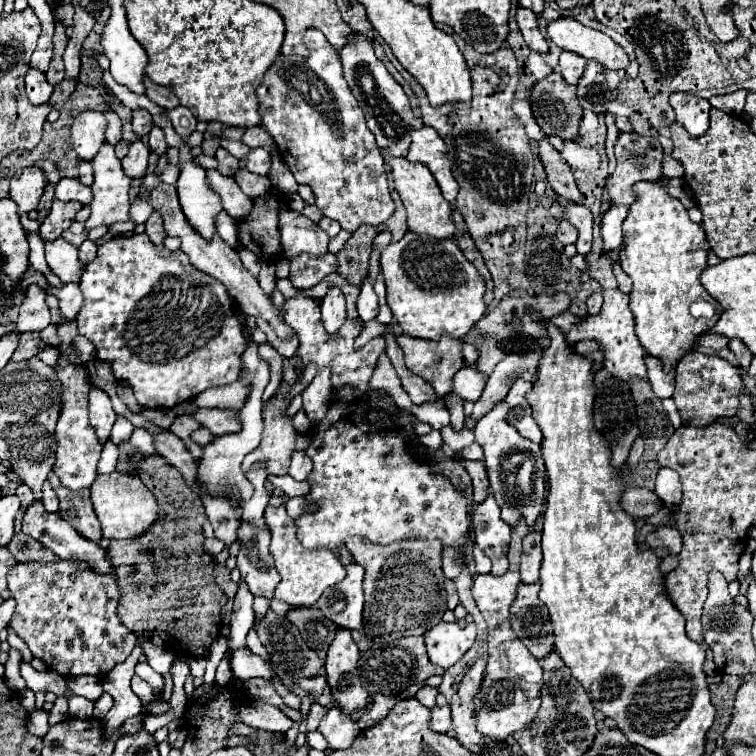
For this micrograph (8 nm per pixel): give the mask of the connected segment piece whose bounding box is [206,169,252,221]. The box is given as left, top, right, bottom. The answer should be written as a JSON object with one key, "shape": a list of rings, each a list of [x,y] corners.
{"shape":[[[206,169],[206,181],[208,181],[210,189],[220,197],[222,207],[226,209],[226,213],[230,217],[240,221],[240,217],[244,217],[244,213],[248,213],[248,203],[252,203],[252,199],[242,193],[242,189],[234,181],[234,177],[224,177],[216,169]]]}

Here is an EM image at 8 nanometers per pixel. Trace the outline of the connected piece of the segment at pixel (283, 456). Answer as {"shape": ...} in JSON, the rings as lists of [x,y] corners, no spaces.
{"shape":[[[280,387],[280,393],[264,405],[262,443],[250,455],[250,459],[244,459],[242,463],[244,473],[248,473],[252,465],[260,463],[260,457],[268,475],[288,473],[290,455],[296,445],[296,429],[292,421],[284,417],[284,409],[288,407],[288,401],[284,401],[284,397],[288,391],[290,387]]]}

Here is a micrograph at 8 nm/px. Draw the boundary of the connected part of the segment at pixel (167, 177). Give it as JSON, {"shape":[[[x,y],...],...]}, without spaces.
{"shape":[[[163,154],[158,159],[158,167],[156,167],[156,173],[160,173],[160,179],[162,179],[162,182],[172,185],[177,182],[180,170],[176,165],[168,165],[166,155]]]}

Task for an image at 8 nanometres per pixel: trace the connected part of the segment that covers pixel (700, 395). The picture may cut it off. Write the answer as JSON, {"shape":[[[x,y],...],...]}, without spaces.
{"shape":[[[698,351],[686,353],[676,367],[676,389],[674,403],[682,417],[682,425],[704,427],[718,417],[732,417],[738,409],[738,395],[742,389],[740,369],[720,357],[710,357]]]}

